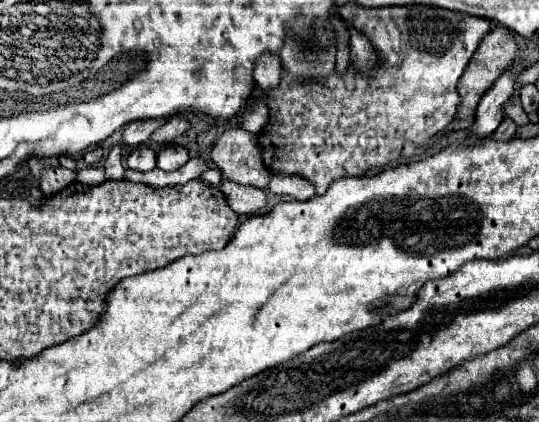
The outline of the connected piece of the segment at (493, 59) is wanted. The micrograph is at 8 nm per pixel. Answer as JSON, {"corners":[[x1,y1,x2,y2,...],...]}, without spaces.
{"corners":[[494,25,490,29,490,33,480,41,480,47,476,49,476,53,472,55,464,75,460,77,460,83,458,83,458,93,462,97,462,105,458,109,458,115,454,119,454,123,450,125,450,131,456,131,456,129,468,129,472,127,474,123,474,111,476,111,476,105,480,101,480,97,494,85,494,81,514,63,516,59,516,53,518,53,518,47,516,47,516,41,514,41,514,35,512,31,508,31,506,27,502,25]]}

